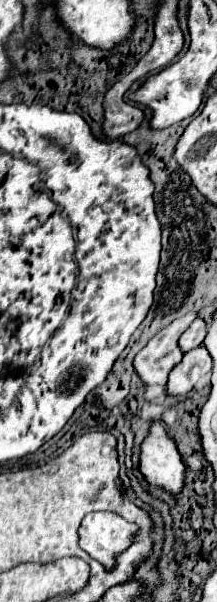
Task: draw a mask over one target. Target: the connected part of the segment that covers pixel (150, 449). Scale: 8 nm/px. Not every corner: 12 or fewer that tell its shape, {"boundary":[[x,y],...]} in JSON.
{"boundary":[[159,421],[141,445],[139,469],[151,485],[183,487],[185,465]]}

